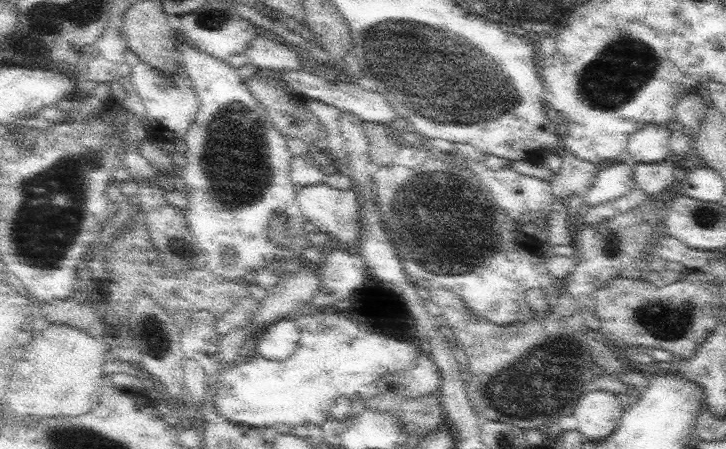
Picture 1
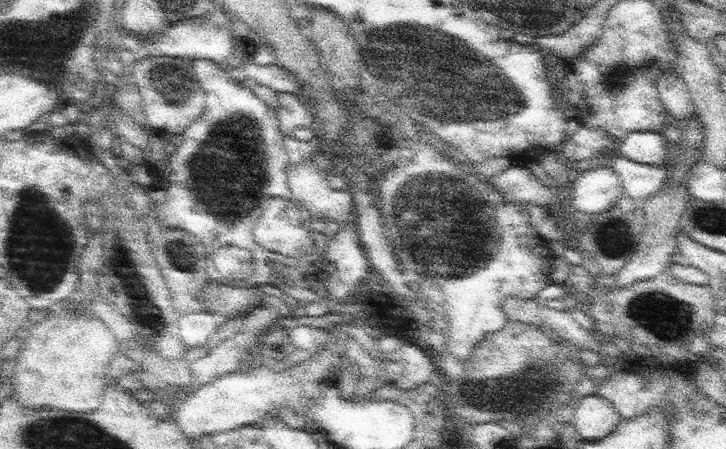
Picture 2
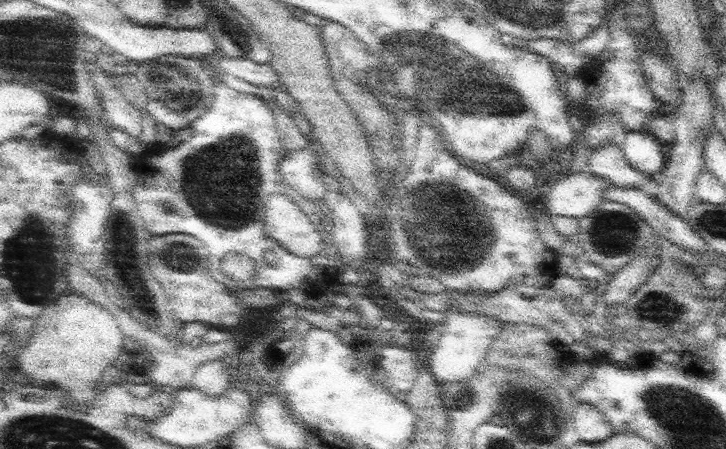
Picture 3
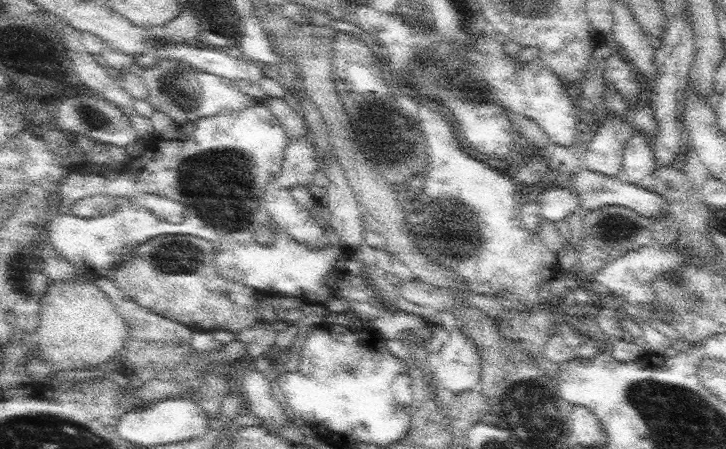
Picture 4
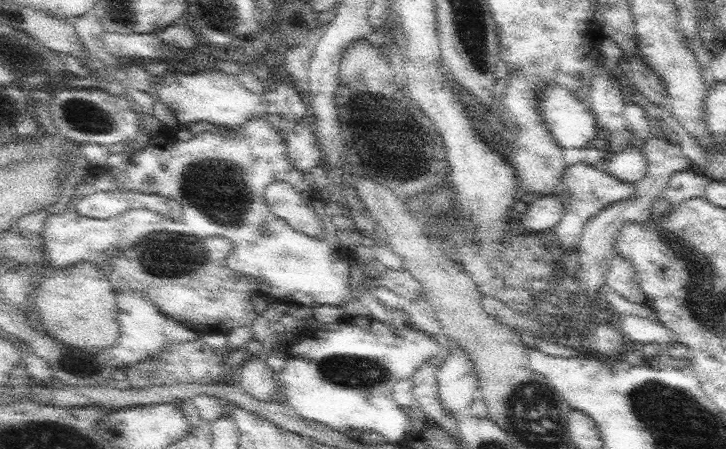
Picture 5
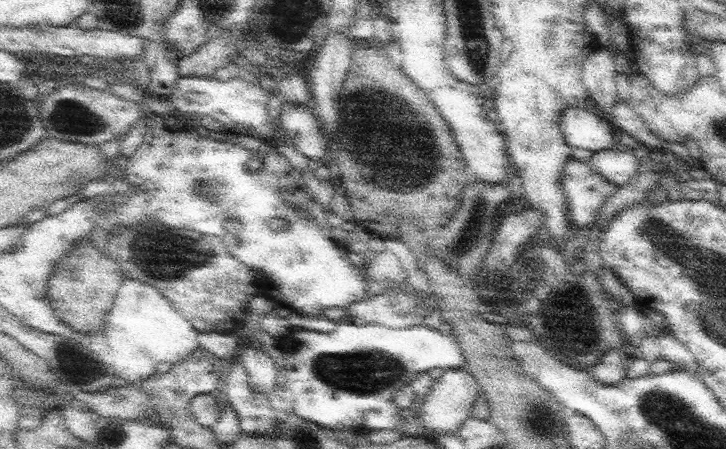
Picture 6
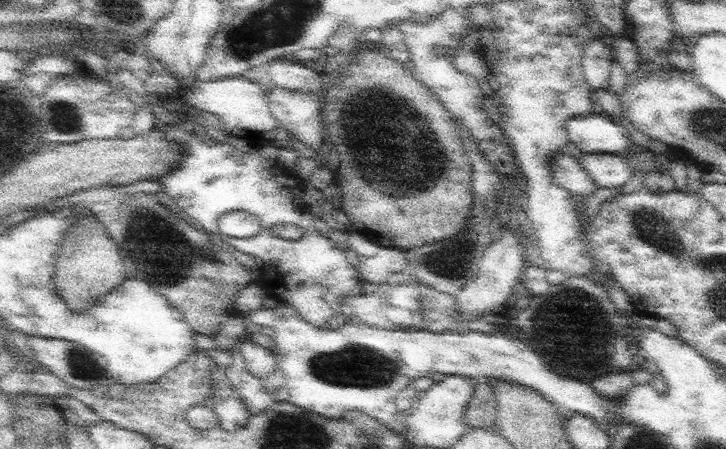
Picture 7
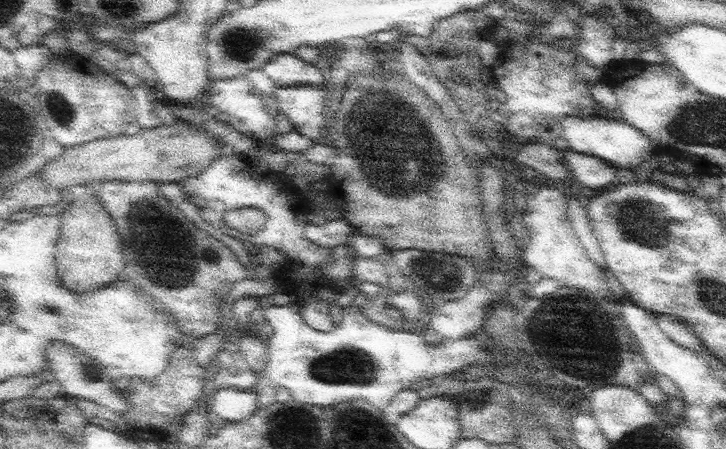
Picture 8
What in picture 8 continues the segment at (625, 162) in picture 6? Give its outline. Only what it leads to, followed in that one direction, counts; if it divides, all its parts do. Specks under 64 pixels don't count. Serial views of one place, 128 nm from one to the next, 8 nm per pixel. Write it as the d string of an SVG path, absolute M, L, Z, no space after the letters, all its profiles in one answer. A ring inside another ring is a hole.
M568 148L562 151L562 162L584 188L601 191L617 183L616 168L602 158Z

